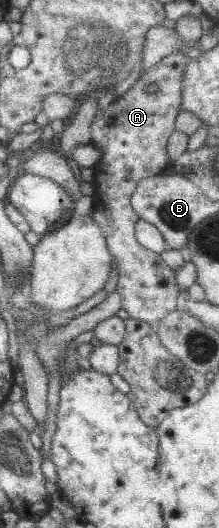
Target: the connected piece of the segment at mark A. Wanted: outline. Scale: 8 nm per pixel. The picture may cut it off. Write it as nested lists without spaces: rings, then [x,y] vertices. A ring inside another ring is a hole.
[[[180,53],[172,54],[161,59],[152,69],[140,74],[139,80],[124,94],[116,99],[104,110],[98,110],[96,119],[92,124],[92,143],[101,152],[100,160],[93,166],[95,175],[92,183],[95,185],[93,201],[95,203],[95,213],[91,216],[101,227],[107,247],[119,269],[119,278],[116,291],[122,297],[122,309],[130,318],[144,321],[157,328],[160,319],[176,311],[177,299],[180,295],[179,286],[176,283],[175,272],[164,264],[160,254],[153,253],[145,249],[135,236],[135,225],[139,220],[138,214],[131,206],[130,197],[139,186],[141,179],[154,177],[163,173],[172,166],[168,159],[167,145],[169,137],[175,132],[175,119],[181,112],[181,89],[182,78],[186,64],[190,61]],[[151,83],[158,85],[158,91],[148,92],[147,87]]]

